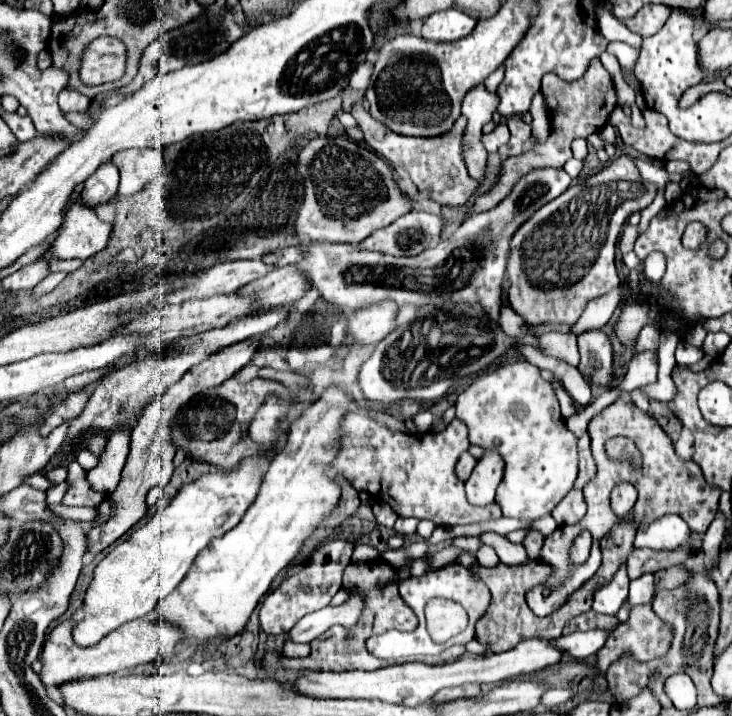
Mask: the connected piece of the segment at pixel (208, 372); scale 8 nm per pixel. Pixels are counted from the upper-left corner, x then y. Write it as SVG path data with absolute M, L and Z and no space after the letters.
M245 340L245 342L237 342L233 346L225 346L223 350L217 350L213 354L209 354L203 362L199 362L197 366L193 366L191 370L187 370L187 374L179 382L175 382L173 386L169 386L165 394L153 398L153 402L149 406L145 406L145 410L141 412L141 418L139 418L137 426L131 432L129 456L127 456L127 462L123 466L119 486L109 496L109 500L113 502L111 516L103 524L93 526L89 530L89 534L87 534L87 552L89 554L103 552L113 542L117 542L131 526L135 526L145 516L145 510L147 510L145 496L147 496L147 492L153 486L165 486L171 480L173 458L177 454L177 448L173 446L171 432L175 428L177 414L181 412L181 408L193 396L201 394L203 390L215 388L215 386L223 384L225 380L229 380L237 370L241 370L245 364L249 364L249 360L251 360L251 356L253 356L253 352L257 348L259 348L257 340Z

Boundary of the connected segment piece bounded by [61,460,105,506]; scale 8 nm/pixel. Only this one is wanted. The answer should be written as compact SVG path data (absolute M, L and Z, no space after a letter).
M69 462L67 466L69 470L69 482L71 482L71 488L67 490L65 498L63 498L63 506L99 506L105 498L91 490L89 482L85 480L85 470L79 466L79 462Z

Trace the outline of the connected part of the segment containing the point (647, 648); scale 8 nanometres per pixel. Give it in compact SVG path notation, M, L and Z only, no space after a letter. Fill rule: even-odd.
M651 604L634 606L629 610L629 620L623 622L615 632L609 634L605 646L597 652L597 662L595 668L605 674L607 668L617 662L621 656L631 654L633 660L637 662L651 662L655 658L661 658L667 654L672 641L672 628L661 620L655 612L653 612ZM661 629L663 633L661 633Z

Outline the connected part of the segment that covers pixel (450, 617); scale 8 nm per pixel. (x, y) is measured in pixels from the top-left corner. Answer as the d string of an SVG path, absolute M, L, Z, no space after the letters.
M433 598L425 606L427 630L433 642L447 642L467 626L467 612L461 604L445 598Z

